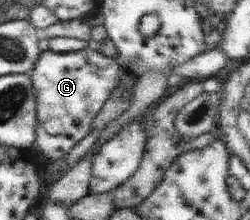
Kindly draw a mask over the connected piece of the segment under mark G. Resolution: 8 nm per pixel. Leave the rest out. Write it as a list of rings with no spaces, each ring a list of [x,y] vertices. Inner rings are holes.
[[[91,49],[62,54],[48,50],[40,54],[40,59],[29,74],[36,92],[36,139],[33,145],[52,161],[64,158],[76,143],[91,132],[94,118],[118,87],[120,63],[116,58]],[[48,119],[58,119],[62,132],[50,135],[44,128]]]

